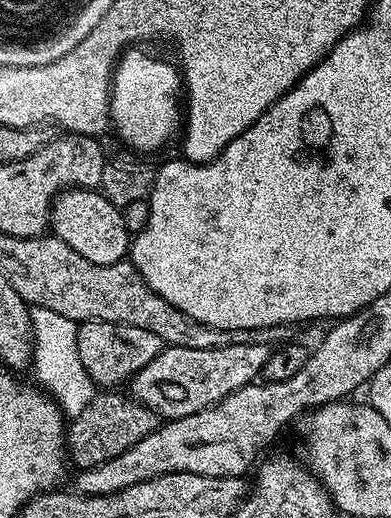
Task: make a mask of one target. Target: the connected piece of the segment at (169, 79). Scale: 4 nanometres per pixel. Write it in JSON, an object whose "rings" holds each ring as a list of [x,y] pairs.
{"rings":[[[129,48],[121,54],[112,71],[110,122],[136,150],[158,149],[164,142],[160,134],[174,129],[179,118],[181,121],[182,74],[173,66],[147,54],[144,48]]]}

